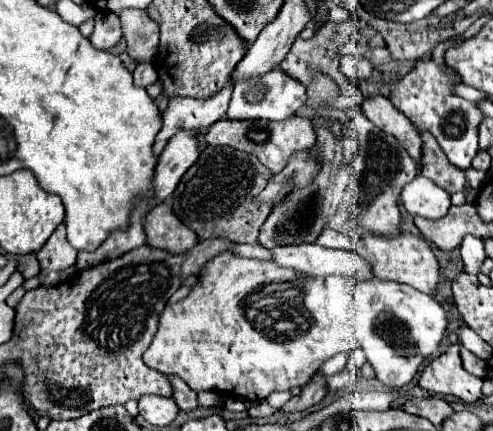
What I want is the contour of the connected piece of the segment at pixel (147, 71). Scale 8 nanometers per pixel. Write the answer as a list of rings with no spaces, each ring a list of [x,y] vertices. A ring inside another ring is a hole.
[[[151,62],[137,64],[133,76],[135,76],[135,84],[137,86],[143,86],[143,88],[149,86],[149,84],[153,84],[157,80],[157,72],[155,72],[155,66]]]

